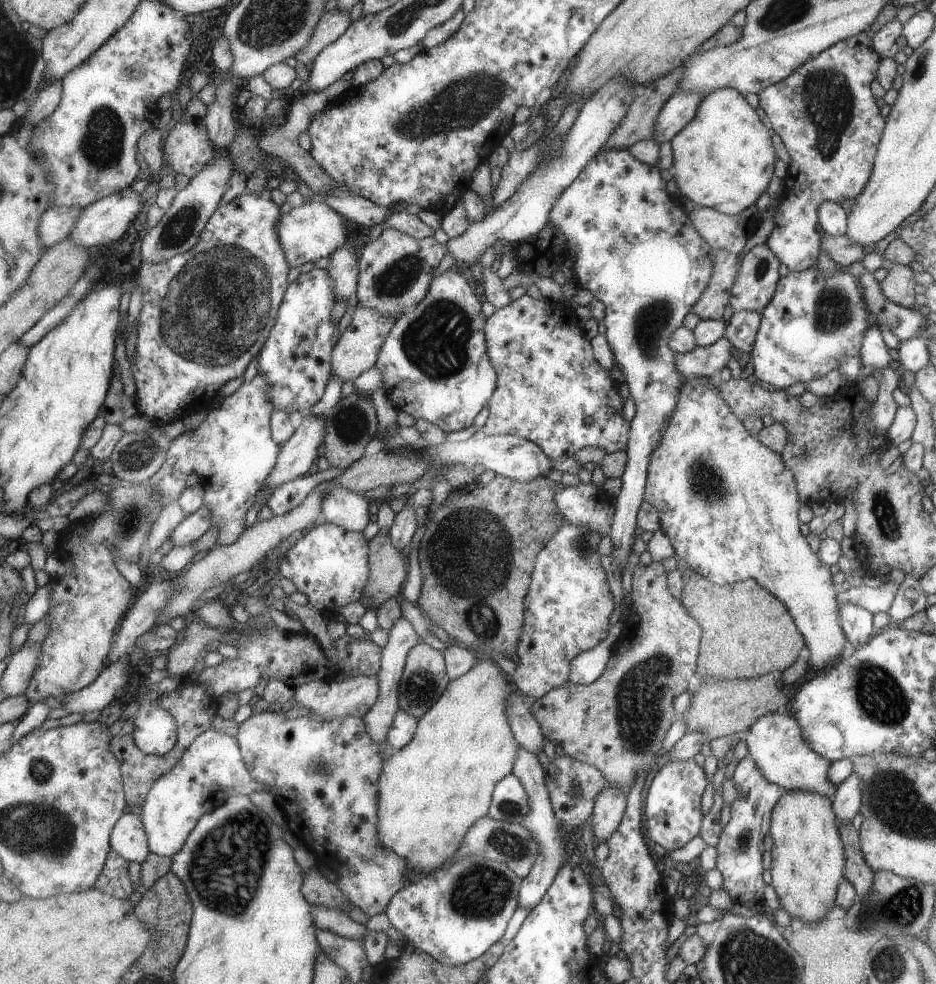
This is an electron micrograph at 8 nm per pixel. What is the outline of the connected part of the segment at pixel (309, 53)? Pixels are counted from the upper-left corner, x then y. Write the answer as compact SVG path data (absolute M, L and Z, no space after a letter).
M337 8L325 11L320 18L320 23L316 26L316 30L313 31L309 44L305 44L305 48L301 48L294 56L296 62L302 62L308 66L317 56L317 53L323 50L324 46L335 42L352 23L349 18L349 12L351 12L351 9L343 10L343 12L337 10Z

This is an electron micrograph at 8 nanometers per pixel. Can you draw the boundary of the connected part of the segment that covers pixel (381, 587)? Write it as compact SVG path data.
M377 532L368 540L368 560L370 565L370 578L368 586L365 587L365 600L367 604L379 606L385 600L398 597L407 576L407 556L397 548L389 536L389 532Z

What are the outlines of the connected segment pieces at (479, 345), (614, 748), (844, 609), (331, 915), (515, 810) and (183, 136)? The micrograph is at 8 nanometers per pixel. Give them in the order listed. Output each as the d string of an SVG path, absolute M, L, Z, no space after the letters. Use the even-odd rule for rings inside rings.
M453 268L435 276L427 294L393 324L374 364L391 406L437 424L441 432L467 428L496 388L496 371L485 352L483 316L465 279Z
M653 560L642 566L633 567L630 606L628 613L622 618L620 634L615 648L603 672L591 684L579 685L567 683L563 687L552 688L539 699L535 699L528 708L533 718L539 723L540 733L554 746L559 745L563 752L573 760L593 765L604 774L609 785L629 794L629 788L637 779L645 775L647 764L653 754L663 744L665 730L671 727L671 700L687 688L689 676L695 668L697 646L703 629L697 620L688 613L688 609L675 600L667 590L667 572L662 561Z
M841 604L841 628L854 648L861 648L871 640L876 632L872 624L872 614L857 604Z
M312 905L312 916L314 925L319 930L327 930L349 940L363 941L366 934L365 926L353 922L344 911L327 910L327 908Z
M509 773L496 783L487 815L499 822L519 825L527 814L528 793L520 779Z
M179 120L163 140L162 150L166 170L190 179L212 162L216 148L202 121Z

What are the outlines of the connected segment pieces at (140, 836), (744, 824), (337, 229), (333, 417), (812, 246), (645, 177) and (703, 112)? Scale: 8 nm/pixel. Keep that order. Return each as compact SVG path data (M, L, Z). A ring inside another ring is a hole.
M125 813L112 832L112 848L127 862L142 863L149 854L147 834L140 817Z
M747 754L739 760L732 774L737 796L731 802L730 818L721 828L716 848L716 869L722 877L722 889L729 894L734 903L741 898L757 900L766 884L761 880L761 852L763 838L767 834L767 824L772 824L772 812L780 802L783 787L764 778L755 761Z
M318 199L286 209L280 215L280 242L284 248L289 269L331 255L341 244L345 244L351 231L356 231L351 222Z
M354 392L340 398L335 406L332 406L325 415L325 436L321 453L333 468L346 469L364 455L368 443L375 438L379 418L376 416L376 408L372 404L372 398L365 392Z
M858 32L828 46L791 75L757 92L758 106L765 112L769 126L781 138L789 154L789 163L782 178L781 197L772 214L773 228L764 241L777 257L781 257L784 270L801 272L816 264L822 239L818 224L820 204L824 200L832 200L837 204L845 199L850 202L855 200L872 176L872 166L881 138L879 132L885 126L869 90L879 62L880 58L875 54L869 36L865 32Z
M627 148L600 150L593 156L557 197L549 211L548 220L559 228L567 240L567 248L575 254L572 260L573 279L579 288L591 292L593 298L604 306L604 335L611 348L614 364L621 370L627 384L628 396L635 405L635 414L629 426L628 447L625 449L628 464L620 476L619 494L612 499L614 513L608 534L612 543L609 556L622 572L631 552L633 538L636 537L636 512L644 499L649 460L652 459L653 451L660 447L685 381L676 366L676 353L669 348L668 342L673 332L683 326L683 316L696 306L710 283L714 270L712 249L689 221L687 212L681 212L665 194L665 184L659 178L657 166L641 164Z
M729 87L709 91L697 104L695 116L670 138L671 174L679 188L679 199L690 207L712 208L734 215L756 204L773 172L773 148L769 130L742 94Z

